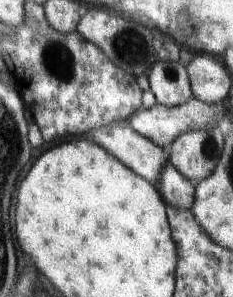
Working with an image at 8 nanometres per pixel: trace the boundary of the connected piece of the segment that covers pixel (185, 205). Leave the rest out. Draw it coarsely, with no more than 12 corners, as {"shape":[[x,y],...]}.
{"shape":[[170,164],[158,176],[161,197],[190,211],[196,186]]}

